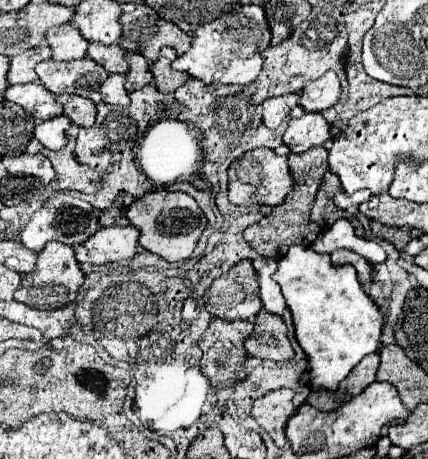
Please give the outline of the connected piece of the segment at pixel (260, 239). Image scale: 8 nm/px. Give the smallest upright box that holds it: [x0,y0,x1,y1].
[243,147,327,259]

